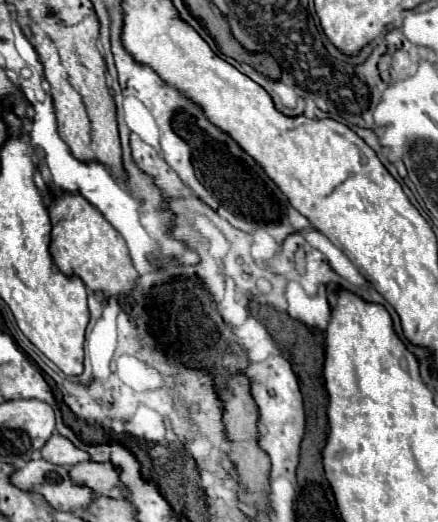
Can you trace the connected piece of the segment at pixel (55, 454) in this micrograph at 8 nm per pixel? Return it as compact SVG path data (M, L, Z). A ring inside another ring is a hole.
M53 433L47 443L41 447L41 457L53 465L75 465L81 461L87 461L87 453L77 449L69 439L61 437L59 433Z

